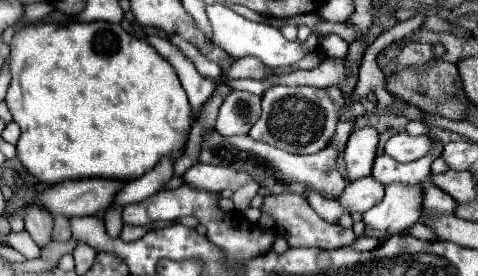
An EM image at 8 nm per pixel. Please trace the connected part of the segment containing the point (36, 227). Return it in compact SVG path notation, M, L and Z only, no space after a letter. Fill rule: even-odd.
M27 205L23 211L25 219L25 229L31 235L31 239L43 249L49 245L51 239L51 229L53 229L53 217L45 209L39 209L37 205Z

